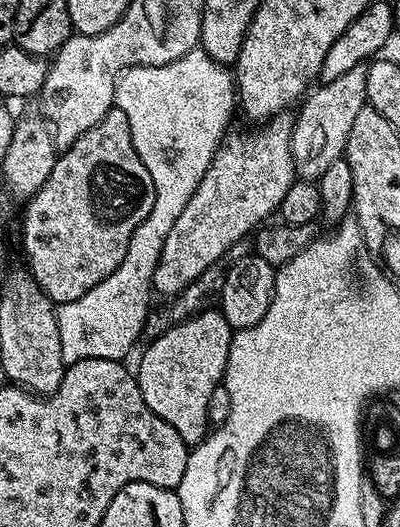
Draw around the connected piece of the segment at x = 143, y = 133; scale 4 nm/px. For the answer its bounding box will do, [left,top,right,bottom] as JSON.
[57,47,236,365]

